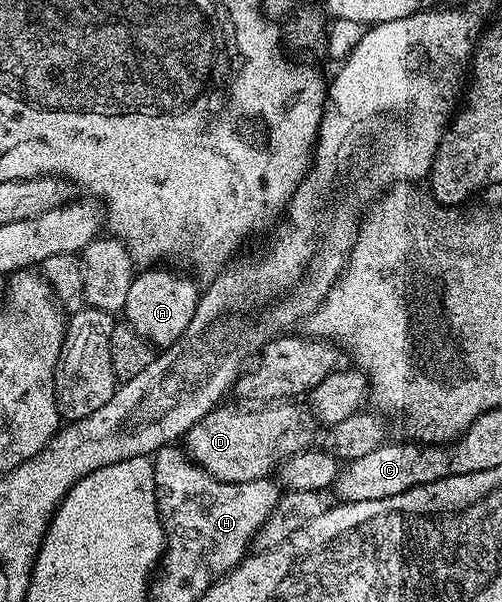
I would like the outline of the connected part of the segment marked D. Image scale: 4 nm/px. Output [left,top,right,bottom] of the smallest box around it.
[183,399,319,483]

